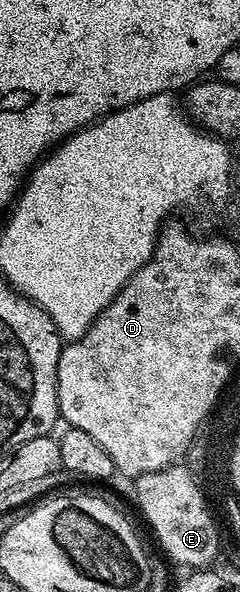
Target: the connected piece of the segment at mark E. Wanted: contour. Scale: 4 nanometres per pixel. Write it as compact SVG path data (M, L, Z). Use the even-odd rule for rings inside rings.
M171 466L144 474L133 481L134 500L143 518L150 523L159 546L166 551L168 559L183 564L186 570L213 565L218 556L218 528L210 517L206 496L194 479L195 473L189 467Z

